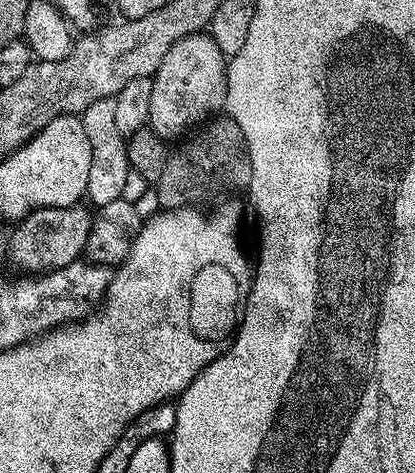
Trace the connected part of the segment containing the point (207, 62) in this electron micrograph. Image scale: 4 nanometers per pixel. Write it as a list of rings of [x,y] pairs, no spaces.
[[[210,34],[181,37],[169,53],[165,53],[165,61],[161,61],[151,79],[153,97],[149,101],[149,126],[161,138],[175,141],[198,128],[208,117],[222,112],[227,101],[228,62],[228,56],[217,49],[217,41],[213,41]]]

